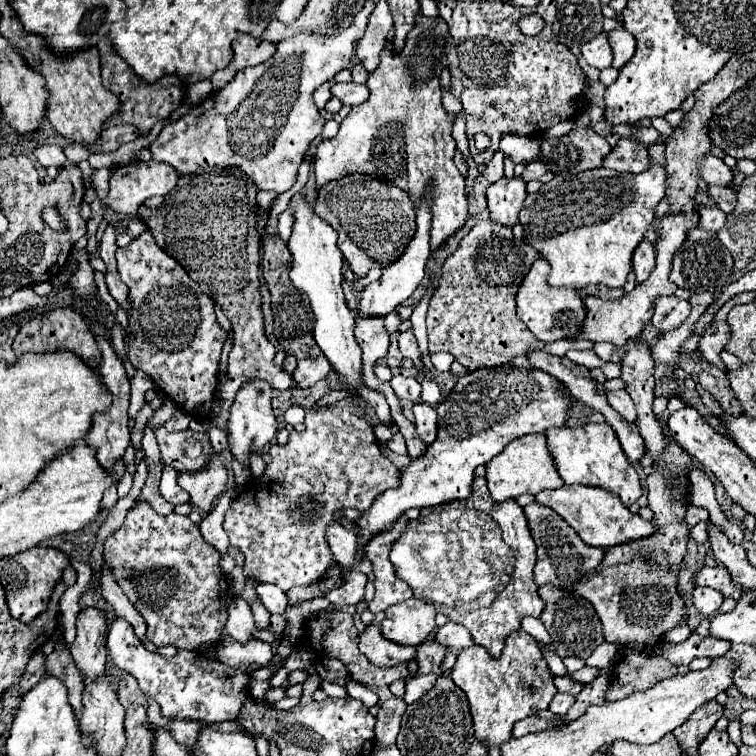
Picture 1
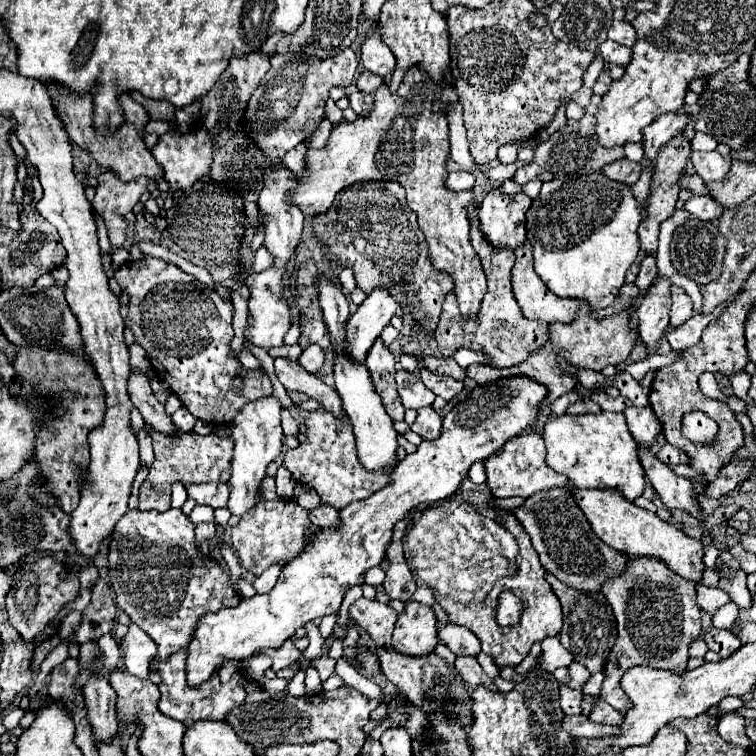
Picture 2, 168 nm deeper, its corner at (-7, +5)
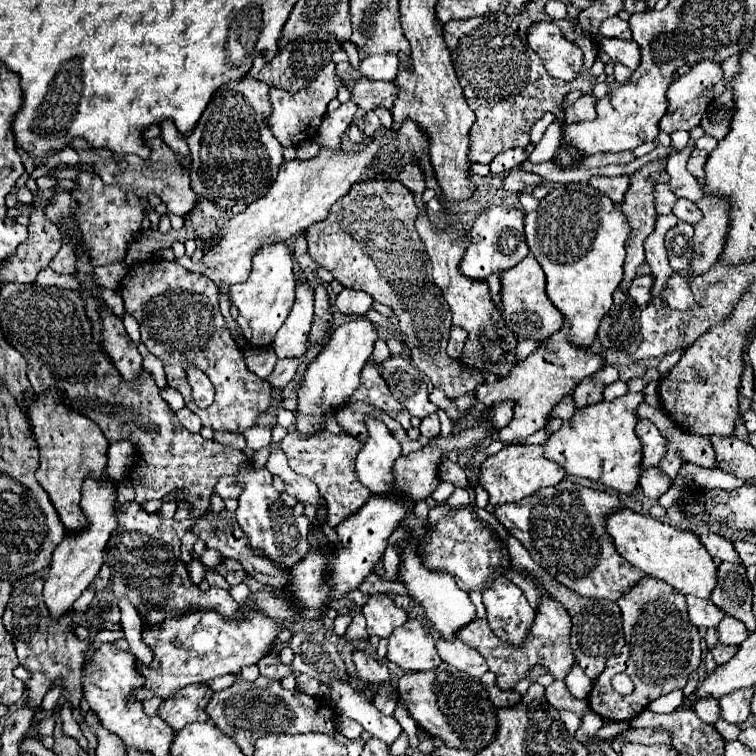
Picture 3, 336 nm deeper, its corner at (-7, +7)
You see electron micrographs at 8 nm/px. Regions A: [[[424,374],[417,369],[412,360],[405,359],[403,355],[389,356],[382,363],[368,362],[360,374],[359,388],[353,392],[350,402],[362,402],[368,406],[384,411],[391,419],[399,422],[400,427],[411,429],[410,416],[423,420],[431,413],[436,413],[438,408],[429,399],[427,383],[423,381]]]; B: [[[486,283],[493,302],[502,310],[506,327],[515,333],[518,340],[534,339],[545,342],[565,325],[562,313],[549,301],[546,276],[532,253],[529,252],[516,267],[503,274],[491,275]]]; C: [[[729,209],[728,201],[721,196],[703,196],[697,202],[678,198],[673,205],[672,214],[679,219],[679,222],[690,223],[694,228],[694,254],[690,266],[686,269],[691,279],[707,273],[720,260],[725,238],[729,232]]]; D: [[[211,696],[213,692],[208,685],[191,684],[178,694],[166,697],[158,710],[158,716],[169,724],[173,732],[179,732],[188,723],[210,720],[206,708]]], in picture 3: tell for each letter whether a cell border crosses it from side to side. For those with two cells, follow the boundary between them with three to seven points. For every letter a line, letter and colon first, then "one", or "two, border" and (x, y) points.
A: two, border (378, 364), (379, 373), (392, 396), (410, 415)
B: two, border (500, 274), (499, 297), (502, 309)
C: two, border (696, 202), (695, 204), (700, 210), (701, 217), (692, 226)
D: one

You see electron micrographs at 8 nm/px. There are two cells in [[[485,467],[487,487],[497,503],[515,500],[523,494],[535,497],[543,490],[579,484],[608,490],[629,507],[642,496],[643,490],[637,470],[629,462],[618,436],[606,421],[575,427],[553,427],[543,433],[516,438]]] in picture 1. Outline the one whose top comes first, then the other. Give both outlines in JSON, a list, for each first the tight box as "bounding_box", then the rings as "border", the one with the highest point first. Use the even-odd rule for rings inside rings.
[{"bounding_box":[543,422,642,506],"border":[[[608,422],[581,426],[553,427],[543,432],[554,467],[565,485],[573,484],[603,488],[620,497],[624,506],[632,506],[642,496],[642,483],[635,467],[629,462]]]},{"bounding_box":[485,433,565,503],"border":[[[543,433],[527,434],[527,436],[512,440],[485,467],[487,487],[497,503],[515,500],[523,494],[532,494],[535,497],[543,490],[565,486],[564,480],[560,478],[554,467]]]}]

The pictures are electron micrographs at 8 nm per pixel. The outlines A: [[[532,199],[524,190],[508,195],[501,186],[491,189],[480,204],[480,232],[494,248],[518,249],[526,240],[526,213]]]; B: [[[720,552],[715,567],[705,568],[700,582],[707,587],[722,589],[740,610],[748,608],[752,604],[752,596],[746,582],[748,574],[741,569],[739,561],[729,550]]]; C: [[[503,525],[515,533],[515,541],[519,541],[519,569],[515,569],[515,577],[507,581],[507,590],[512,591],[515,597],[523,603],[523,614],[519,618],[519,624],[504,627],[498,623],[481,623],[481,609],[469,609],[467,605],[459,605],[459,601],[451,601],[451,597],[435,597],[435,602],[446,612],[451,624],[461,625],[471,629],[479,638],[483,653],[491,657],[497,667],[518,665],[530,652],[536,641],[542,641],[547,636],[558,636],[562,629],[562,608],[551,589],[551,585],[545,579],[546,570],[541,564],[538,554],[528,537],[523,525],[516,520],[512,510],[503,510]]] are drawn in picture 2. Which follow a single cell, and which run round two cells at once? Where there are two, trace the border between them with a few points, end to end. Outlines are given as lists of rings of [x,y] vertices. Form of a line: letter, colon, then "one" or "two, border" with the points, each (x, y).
A: one
B: one
C: one

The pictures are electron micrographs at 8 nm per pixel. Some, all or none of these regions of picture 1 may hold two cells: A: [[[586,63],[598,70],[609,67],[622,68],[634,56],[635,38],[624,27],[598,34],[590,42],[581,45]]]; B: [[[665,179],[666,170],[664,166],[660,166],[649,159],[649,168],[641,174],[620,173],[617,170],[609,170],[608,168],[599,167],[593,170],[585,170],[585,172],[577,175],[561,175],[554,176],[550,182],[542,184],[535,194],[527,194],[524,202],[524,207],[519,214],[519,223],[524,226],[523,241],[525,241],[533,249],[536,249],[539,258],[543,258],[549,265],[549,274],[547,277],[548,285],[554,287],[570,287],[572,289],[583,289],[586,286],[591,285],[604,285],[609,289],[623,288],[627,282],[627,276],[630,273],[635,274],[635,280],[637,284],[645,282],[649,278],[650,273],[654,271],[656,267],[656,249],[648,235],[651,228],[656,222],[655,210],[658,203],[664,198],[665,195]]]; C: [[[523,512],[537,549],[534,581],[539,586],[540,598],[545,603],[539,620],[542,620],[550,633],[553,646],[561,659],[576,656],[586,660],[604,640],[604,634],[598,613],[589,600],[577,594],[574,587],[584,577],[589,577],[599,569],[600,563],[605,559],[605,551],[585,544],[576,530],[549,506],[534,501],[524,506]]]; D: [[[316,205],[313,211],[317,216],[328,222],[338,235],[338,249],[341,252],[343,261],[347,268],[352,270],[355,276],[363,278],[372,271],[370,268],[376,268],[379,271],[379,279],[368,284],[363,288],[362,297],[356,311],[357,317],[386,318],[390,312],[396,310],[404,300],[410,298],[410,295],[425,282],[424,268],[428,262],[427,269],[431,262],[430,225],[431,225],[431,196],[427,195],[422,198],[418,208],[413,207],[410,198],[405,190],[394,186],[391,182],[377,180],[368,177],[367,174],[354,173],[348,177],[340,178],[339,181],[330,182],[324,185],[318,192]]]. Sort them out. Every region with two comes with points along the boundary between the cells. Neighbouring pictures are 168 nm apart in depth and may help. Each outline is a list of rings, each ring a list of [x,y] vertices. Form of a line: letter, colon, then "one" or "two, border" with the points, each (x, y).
A: two, border (606, 33), (607, 42), (612, 53), (612, 66)
B: two, border (647, 238), (632, 253), (633, 272)
C: two, border (539, 587), (549, 583), (573, 590)
D: two, border (415, 209), (416, 228), (414, 236), (397, 259), (390, 265), (378, 270)

